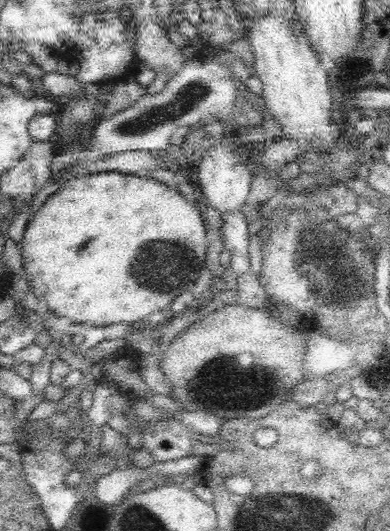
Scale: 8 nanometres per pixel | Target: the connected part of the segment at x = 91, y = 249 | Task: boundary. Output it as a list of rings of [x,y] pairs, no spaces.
[[[118,171],[102,173],[72,174],[64,181],[64,187],[52,190],[46,201],[29,219],[23,234],[20,246],[23,258],[23,270],[29,285],[38,299],[44,299],[47,308],[58,318],[70,318],[74,325],[87,325],[94,327],[105,327],[112,329],[117,324],[129,325],[131,330],[134,326],[146,323],[154,312],[172,305],[173,301],[185,291],[193,287],[192,283],[197,281],[199,272],[206,265],[207,237],[206,226],[201,210],[190,198],[183,196],[178,187],[170,186],[150,176],[124,175]]]

